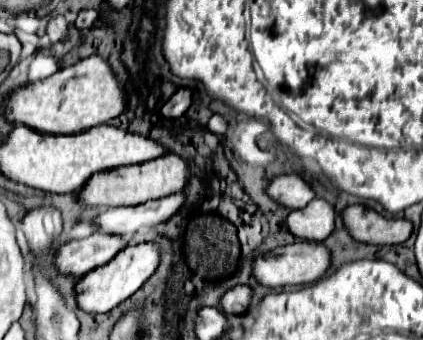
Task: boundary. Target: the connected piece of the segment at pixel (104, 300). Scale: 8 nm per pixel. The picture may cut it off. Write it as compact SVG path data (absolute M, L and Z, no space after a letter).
M140 243L140 245L124 247L112 261L108 261L108 265L100 265L88 271L74 283L78 307L92 315L108 313L110 309L126 301L134 291L138 291L144 285L144 281L156 271L158 261L160 261L160 251L158 251L158 245L154 243Z

